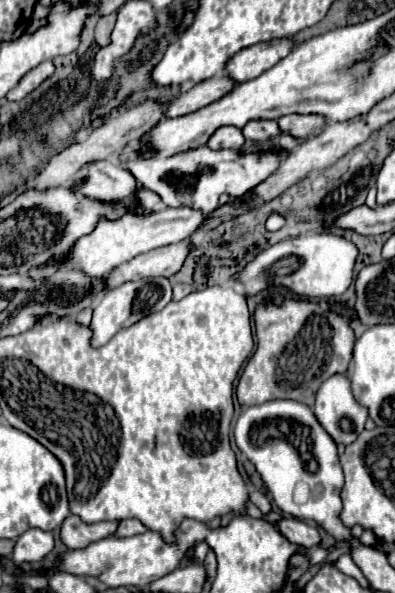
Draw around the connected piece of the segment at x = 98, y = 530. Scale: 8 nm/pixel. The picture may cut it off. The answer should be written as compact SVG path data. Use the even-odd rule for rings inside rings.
M70 514L60 528L60 538L62 542L66 542L66 546L70 550L76 548L84 548L96 540L108 538L114 530L116 530L118 522L98 522L98 524L86 524L82 522L78 516Z

